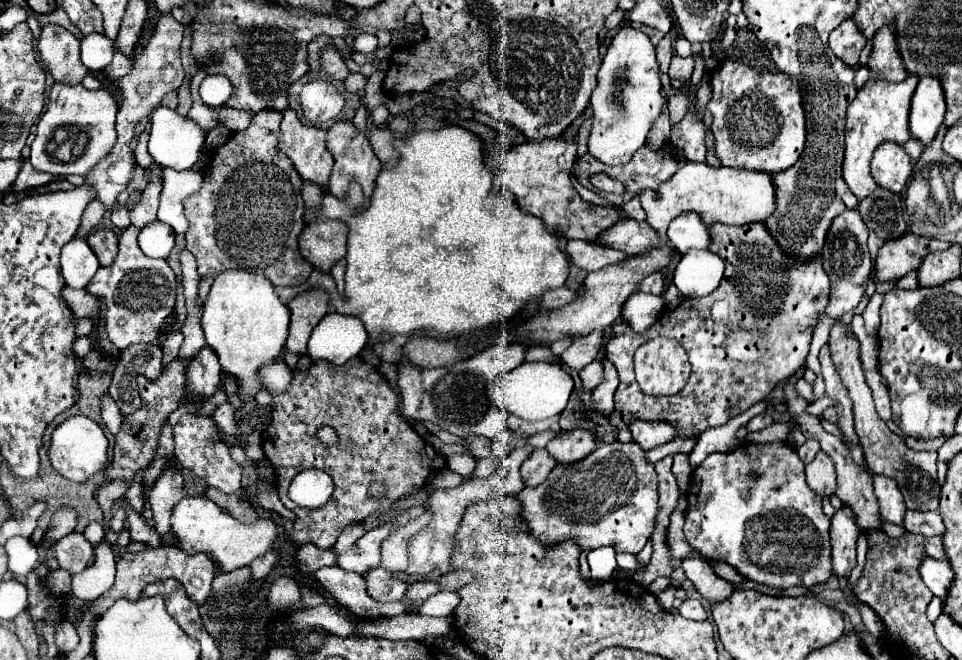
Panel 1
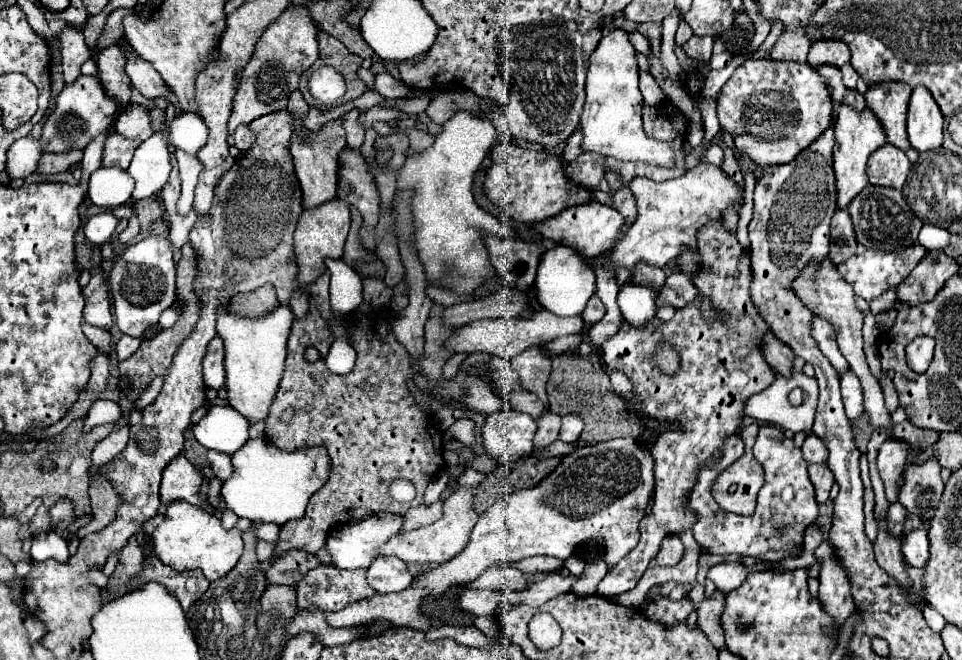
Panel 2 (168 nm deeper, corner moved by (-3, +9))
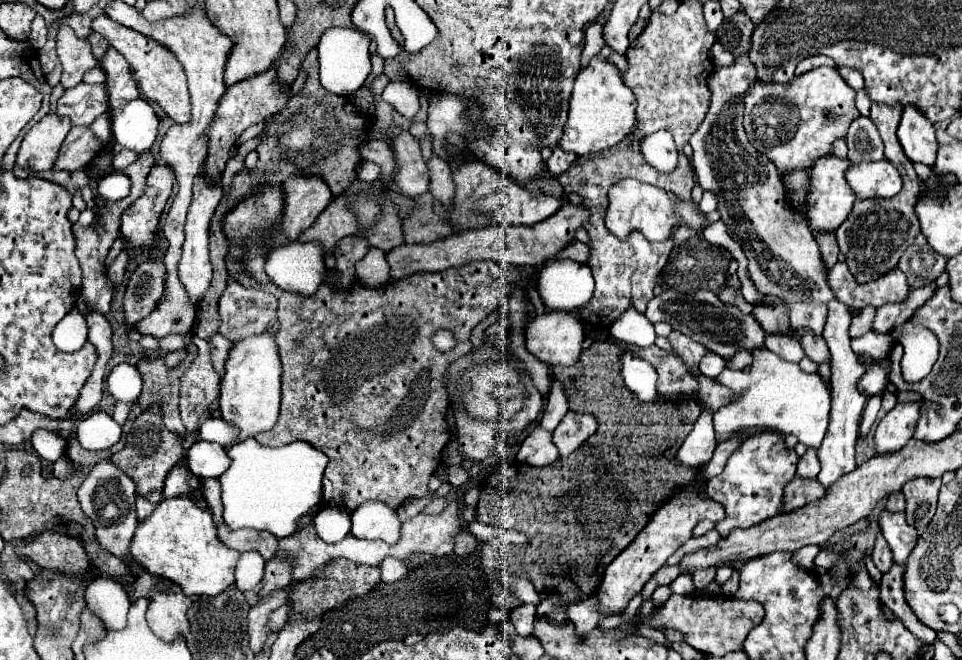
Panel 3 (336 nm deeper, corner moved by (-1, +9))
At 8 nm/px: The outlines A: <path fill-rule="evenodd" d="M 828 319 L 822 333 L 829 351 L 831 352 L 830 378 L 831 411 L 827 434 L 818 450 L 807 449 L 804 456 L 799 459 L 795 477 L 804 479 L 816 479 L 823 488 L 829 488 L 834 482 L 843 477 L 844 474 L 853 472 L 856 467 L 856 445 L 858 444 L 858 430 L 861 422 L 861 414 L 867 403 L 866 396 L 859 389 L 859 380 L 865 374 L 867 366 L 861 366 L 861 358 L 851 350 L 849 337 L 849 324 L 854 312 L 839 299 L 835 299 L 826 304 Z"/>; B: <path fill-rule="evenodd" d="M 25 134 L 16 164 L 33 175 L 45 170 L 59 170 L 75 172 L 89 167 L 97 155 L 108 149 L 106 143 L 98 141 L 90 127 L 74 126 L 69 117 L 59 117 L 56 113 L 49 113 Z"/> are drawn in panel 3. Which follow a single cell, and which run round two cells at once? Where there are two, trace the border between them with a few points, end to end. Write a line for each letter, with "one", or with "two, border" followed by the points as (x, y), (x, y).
A: two, border (816, 450), (819, 462), (816, 478)
B: two, border (72, 125), (60, 145), (55, 165), (52, 169)

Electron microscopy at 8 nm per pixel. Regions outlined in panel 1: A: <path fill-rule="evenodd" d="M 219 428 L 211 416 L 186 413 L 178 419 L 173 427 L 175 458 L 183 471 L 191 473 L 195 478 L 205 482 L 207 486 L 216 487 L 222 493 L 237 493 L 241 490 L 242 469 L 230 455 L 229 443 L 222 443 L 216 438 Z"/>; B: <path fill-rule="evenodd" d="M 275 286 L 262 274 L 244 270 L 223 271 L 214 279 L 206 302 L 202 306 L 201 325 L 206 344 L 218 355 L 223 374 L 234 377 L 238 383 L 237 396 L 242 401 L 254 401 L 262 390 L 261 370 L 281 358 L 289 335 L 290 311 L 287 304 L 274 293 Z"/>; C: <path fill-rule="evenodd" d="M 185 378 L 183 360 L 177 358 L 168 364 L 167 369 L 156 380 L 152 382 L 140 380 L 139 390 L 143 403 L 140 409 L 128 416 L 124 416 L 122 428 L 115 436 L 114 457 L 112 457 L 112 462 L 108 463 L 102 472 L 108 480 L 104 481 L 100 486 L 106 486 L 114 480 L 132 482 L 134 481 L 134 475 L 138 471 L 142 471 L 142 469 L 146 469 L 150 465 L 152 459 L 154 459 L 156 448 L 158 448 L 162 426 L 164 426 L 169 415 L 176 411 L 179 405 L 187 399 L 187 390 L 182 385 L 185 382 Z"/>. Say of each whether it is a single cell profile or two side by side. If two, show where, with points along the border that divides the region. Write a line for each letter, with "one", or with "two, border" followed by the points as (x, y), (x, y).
A: one
B: one
C: one

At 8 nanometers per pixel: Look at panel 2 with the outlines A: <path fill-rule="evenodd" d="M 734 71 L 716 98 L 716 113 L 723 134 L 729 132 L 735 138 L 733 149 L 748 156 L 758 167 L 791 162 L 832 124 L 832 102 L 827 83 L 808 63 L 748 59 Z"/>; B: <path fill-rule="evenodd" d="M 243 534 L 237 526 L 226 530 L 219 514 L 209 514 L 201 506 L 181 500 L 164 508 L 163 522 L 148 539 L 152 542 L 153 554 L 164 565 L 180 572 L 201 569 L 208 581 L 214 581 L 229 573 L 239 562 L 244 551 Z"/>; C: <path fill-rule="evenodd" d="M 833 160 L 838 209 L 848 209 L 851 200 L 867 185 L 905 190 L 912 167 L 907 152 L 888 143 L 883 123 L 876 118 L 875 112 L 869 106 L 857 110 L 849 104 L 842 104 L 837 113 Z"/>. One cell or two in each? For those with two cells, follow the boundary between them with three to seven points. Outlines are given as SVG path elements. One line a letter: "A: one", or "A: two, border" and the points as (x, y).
A: one
B: one
C: two, border (887, 143), (881, 145), (867, 159), (866, 176), (870, 184)

